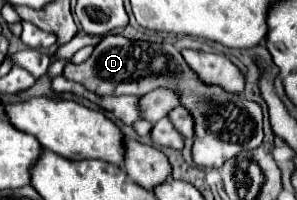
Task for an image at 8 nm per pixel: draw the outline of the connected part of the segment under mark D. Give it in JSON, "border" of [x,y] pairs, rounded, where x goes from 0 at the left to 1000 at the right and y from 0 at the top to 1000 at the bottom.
{"border":[[[357,175],[337,225],[323,225],[323,255],[303,275],[296,305],[249,325],[222,315],[215,385],[236,405],[256,405],[283,425],[296,455],[330,475],[492,475],[532,435],[579,445],[599,465],[606,525],[640,555],[653,585],[653,715],[646,715],[646,795],[673,835],[741,835],[754,805],[781,795],[808,745],[855,745],[882,715],[882,535],[862,505],[828,495],[822,475],[768,465],[741,425],[700,425],[680,415],[660,365],[640,345],[640,325],[606,285],[606,255],[572,215],[498,215],[498,205],[438,205],[411,175]]]}

